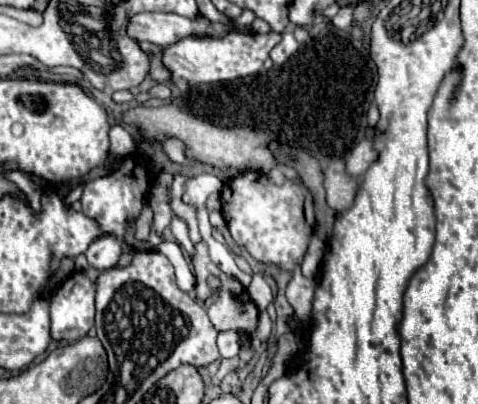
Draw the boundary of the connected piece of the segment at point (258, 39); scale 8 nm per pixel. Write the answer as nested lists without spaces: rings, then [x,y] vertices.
[[[230,31],[224,37],[186,37],[164,49],[164,65],[172,71],[172,81],[188,81],[190,85],[198,83],[216,83],[216,81],[234,81],[238,77],[254,75],[262,69],[264,61],[272,47],[280,41],[280,33],[248,33],[248,31]]]

